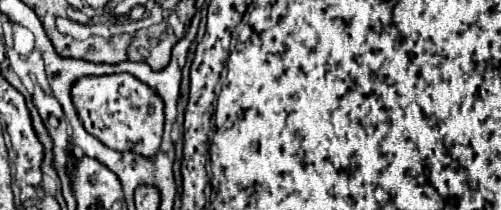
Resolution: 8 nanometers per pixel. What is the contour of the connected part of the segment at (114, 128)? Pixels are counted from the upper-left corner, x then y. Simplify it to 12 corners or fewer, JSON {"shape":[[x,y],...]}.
{"shape":[[132,74],[84,76],[82,126],[120,152],[156,154],[164,104]]}

